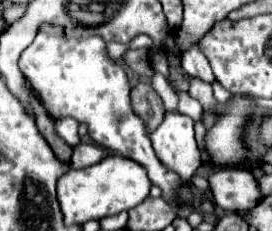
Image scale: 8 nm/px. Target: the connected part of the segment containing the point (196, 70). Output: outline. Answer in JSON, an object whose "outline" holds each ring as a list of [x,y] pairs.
{"outline":[[[191,44],[191,48],[187,48],[187,52],[183,52],[183,68],[187,74],[203,78],[205,82],[213,82],[215,76],[207,64],[207,58],[203,56],[203,52],[199,52],[199,44]]]}

